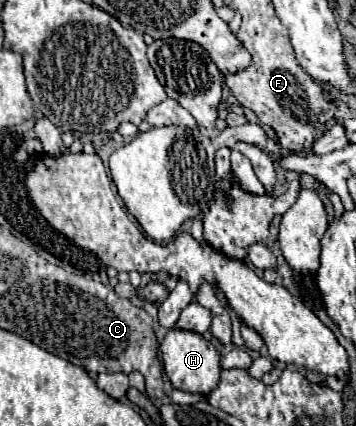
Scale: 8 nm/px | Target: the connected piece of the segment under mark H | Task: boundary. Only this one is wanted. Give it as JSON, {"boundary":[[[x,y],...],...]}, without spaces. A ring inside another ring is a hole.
{"boundary":[[[171,329],[161,341],[161,359],[163,359],[163,369],[175,389],[181,389],[187,393],[209,395],[219,385],[219,373],[221,373],[219,359],[221,357],[217,349],[213,347],[213,343],[203,339],[203,335],[199,333]]]}

